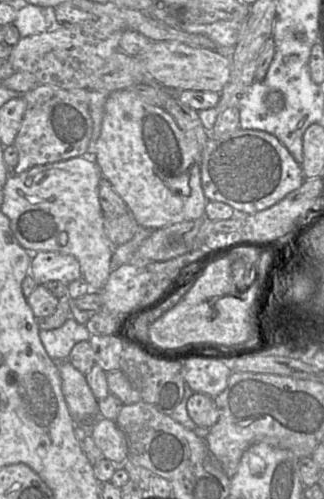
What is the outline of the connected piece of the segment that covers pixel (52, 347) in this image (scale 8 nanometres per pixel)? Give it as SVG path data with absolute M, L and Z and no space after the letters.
M70 316L57 329L40 330L39 337L49 357L57 363L68 360L73 346L78 342L88 341L91 333Z

